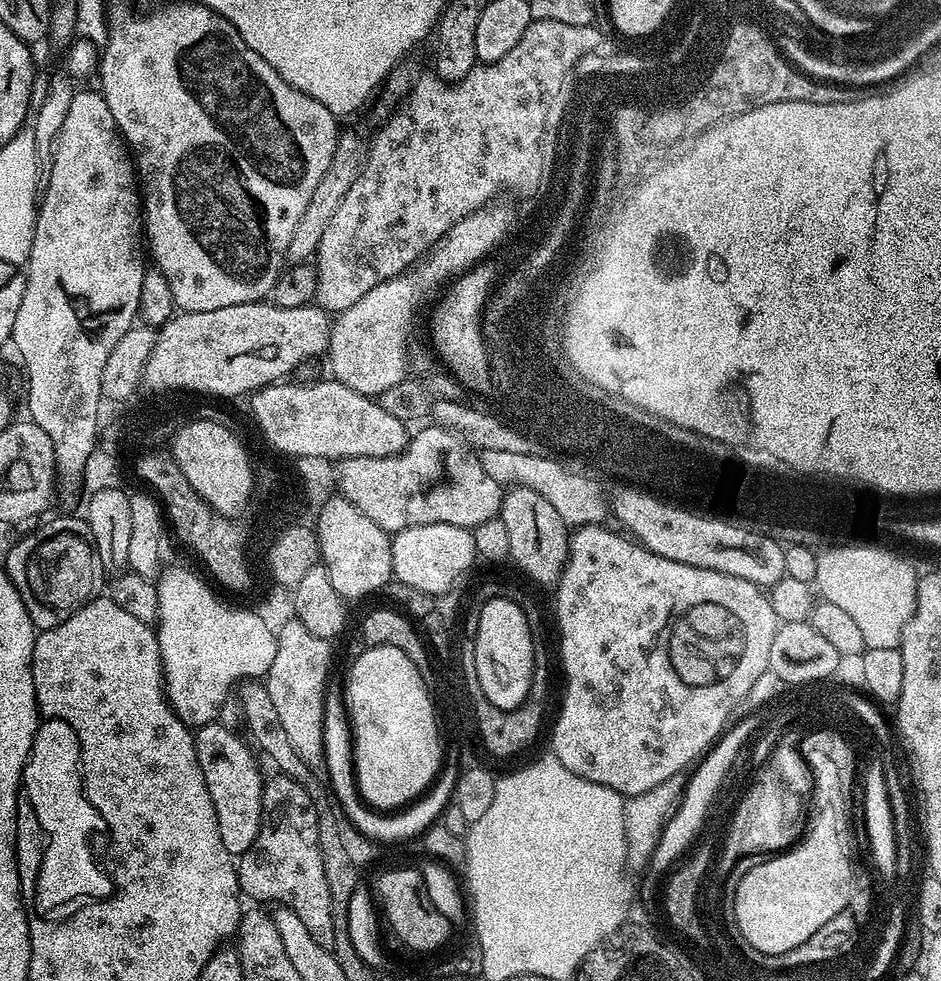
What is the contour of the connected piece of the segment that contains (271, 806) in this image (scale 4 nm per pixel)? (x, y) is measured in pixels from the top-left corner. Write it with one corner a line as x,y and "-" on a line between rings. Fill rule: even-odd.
276,774
264,786
264,821
258,838
246,855
239,857
236,873
245,897
273,900
276,906
294,910
310,930
318,946
334,946
333,919
330,914
330,893
319,849
318,808
309,800
305,789
283,774

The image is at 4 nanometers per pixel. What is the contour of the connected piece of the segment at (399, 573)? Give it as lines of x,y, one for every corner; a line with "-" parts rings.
427,524
426,526
410,526
406,530
392,536
392,575
401,580
408,588
416,592
425,592
428,598
442,595
456,584
455,580
471,566
477,563
476,547
471,531
467,528
450,526
449,524

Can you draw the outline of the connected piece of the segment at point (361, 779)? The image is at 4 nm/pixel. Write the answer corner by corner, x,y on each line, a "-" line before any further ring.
394,646
365,647
352,664
343,695
354,737
356,787
365,804
376,810
400,810
411,805
422,790
429,787
434,765
434,733
432,732
430,700
422,686
414,662

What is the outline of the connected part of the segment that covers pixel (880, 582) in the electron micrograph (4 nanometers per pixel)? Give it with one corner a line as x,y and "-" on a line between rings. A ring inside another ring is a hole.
829,546
825,547
816,557
818,574
814,584
819,595
825,600
834,602
834,606
846,610
846,614
850,614
850,619
856,623
858,630
862,630
865,645
870,648
897,647
902,630
916,609
918,572
912,569
910,561
903,560
902,557
895,556
890,551
892,550
887,547
875,546

